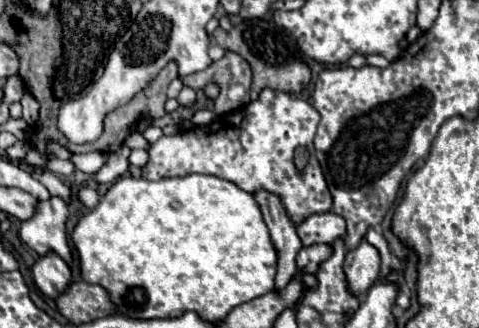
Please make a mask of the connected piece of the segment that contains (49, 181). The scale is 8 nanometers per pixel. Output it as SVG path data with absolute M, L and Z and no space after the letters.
M33 167L33 171L31 171L31 175L35 177L35 179L39 179L47 189L49 189L49 193L51 195L59 195L59 197L63 197L65 201L71 197L71 189L69 187L65 187L51 171L47 171L47 169L37 169L37 167Z

